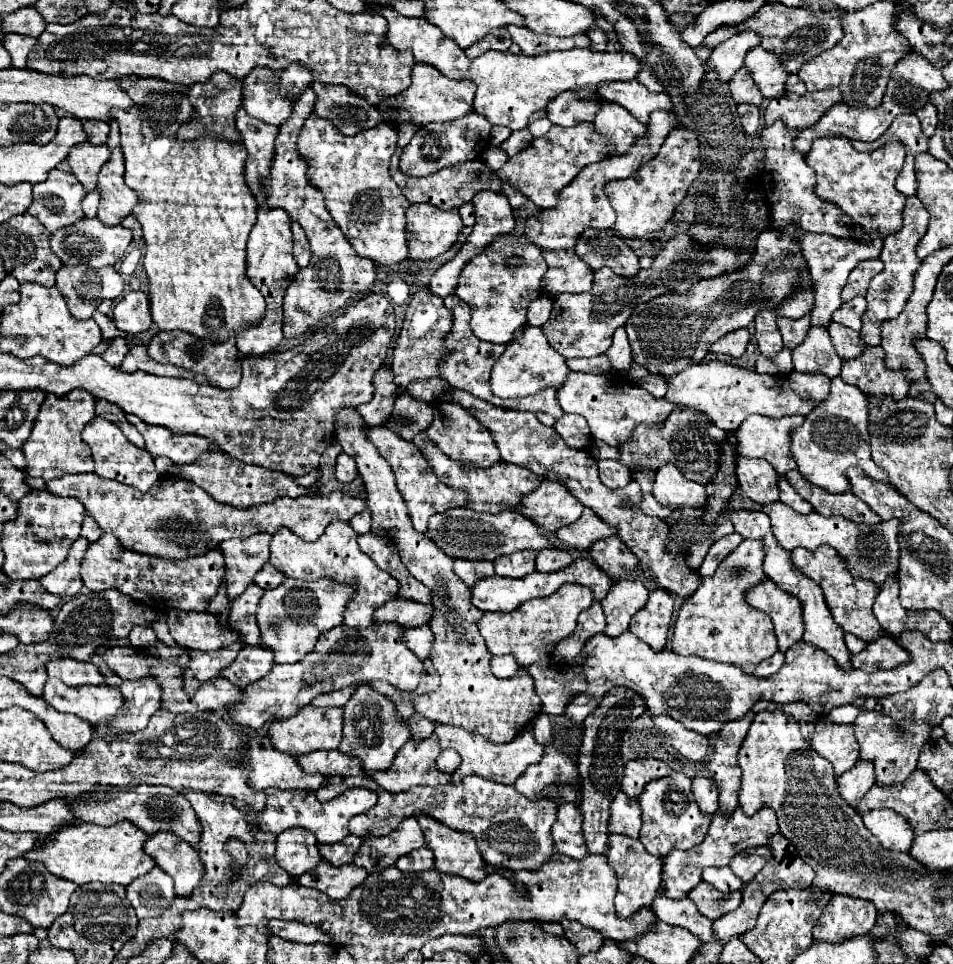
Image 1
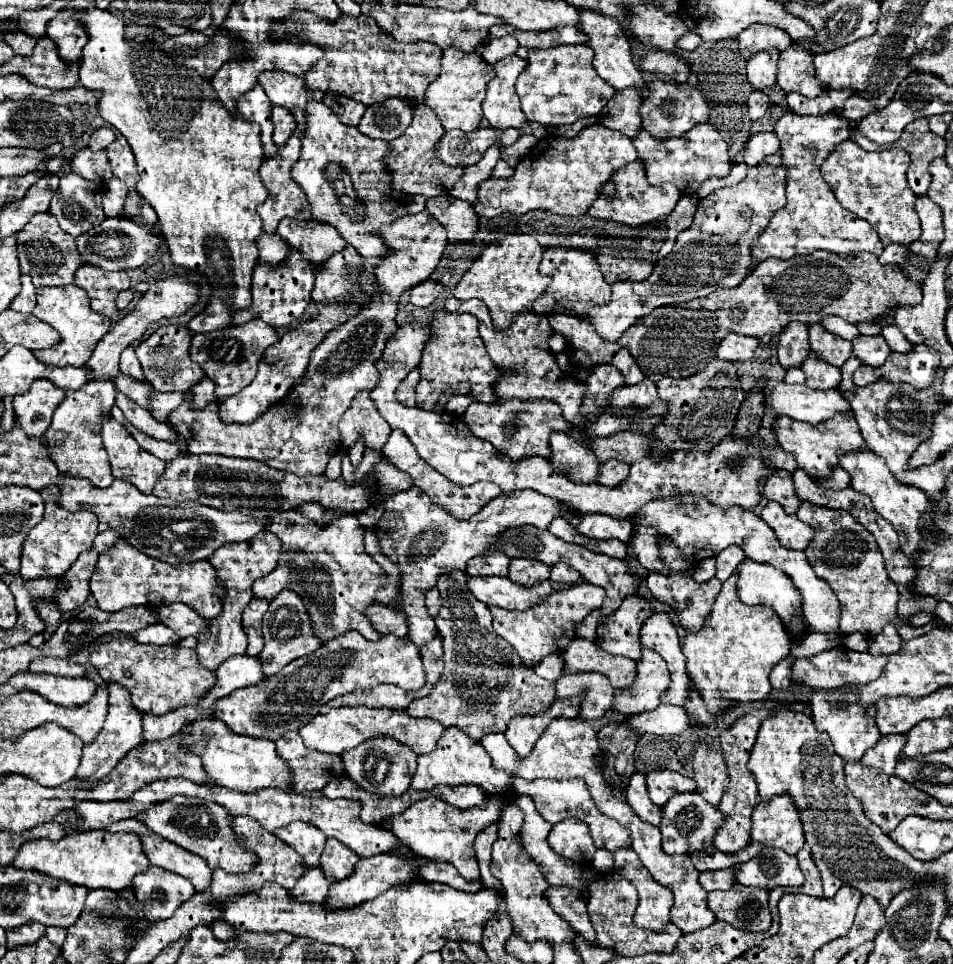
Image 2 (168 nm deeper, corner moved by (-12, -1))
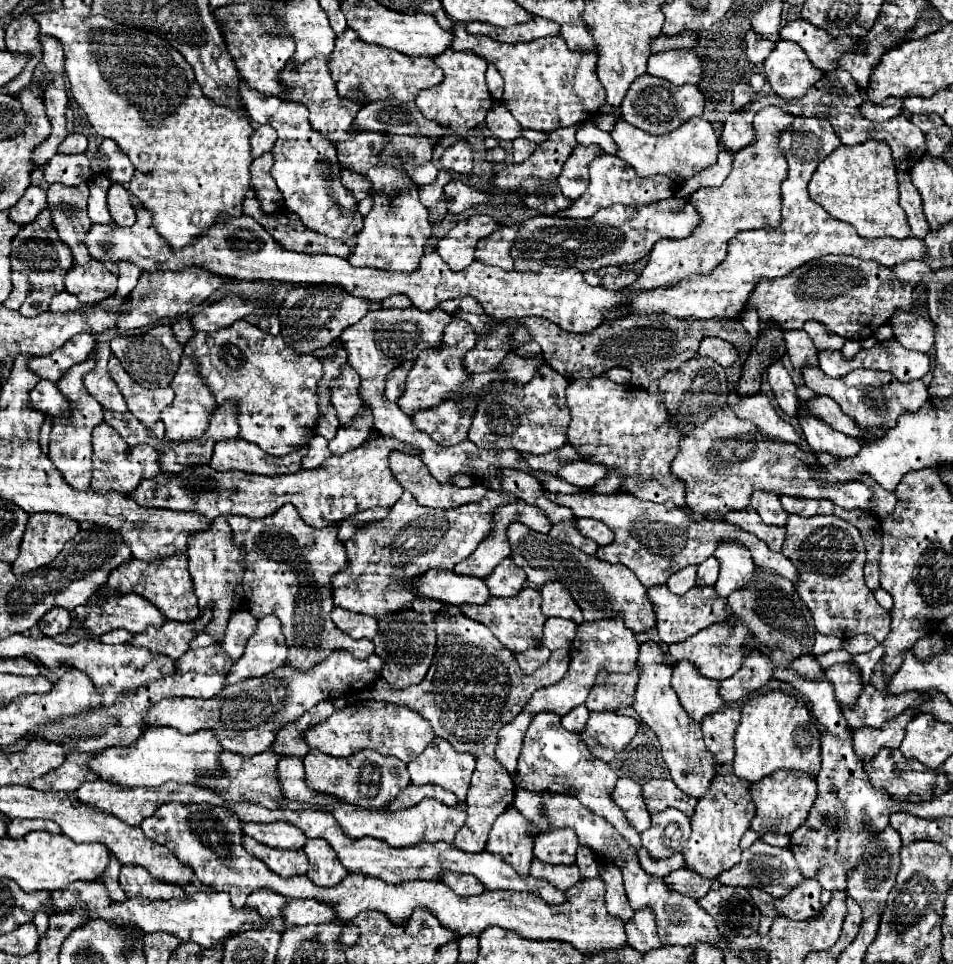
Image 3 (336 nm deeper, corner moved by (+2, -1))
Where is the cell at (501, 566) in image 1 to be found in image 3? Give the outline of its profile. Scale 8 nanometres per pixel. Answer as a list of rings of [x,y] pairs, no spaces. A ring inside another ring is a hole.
[[[507,557],[483,581],[491,595],[513,597],[523,589],[527,577],[525,577],[525,571],[521,567],[517,567],[511,557]]]

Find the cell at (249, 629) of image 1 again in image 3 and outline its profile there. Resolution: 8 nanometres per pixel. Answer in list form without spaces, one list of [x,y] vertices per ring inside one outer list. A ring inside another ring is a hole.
[[[235,611],[229,617],[221,647],[233,661],[237,661],[243,655],[249,637],[255,633],[255,627],[257,627],[257,619],[249,611]]]

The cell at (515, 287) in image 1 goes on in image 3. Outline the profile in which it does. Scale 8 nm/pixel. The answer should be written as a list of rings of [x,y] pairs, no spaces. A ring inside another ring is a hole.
[[[499,227],[493,235],[483,237],[475,249],[475,257],[481,263],[503,267],[505,271],[513,269],[513,259],[509,257],[509,245],[515,237],[515,227]]]

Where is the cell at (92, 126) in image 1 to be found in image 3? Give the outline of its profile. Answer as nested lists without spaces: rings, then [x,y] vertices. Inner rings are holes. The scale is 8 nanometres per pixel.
[[[69,133],[65,137],[65,141],[57,147],[59,153],[85,153],[87,151],[87,137],[85,135],[77,135],[77,133]]]

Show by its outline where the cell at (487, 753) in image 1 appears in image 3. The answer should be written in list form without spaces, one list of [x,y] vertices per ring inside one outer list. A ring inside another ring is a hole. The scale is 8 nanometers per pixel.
[[[539,713],[535,715],[535,719],[531,721],[525,741],[523,741],[523,753],[519,757],[519,765],[517,765],[517,789],[529,789],[535,793],[543,793],[543,791],[551,791],[551,793],[567,793],[573,795],[581,801],[581,805],[585,805],[587,809],[595,811],[597,815],[605,817],[607,821],[611,821],[615,825],[615,829],[635,847],[641,845],[639,833],[625,821],[625,815],[621,813],[621,809],[617,809],[617,805],[611,799],[611,789],[617,781],[615,771],[603,763],[597,761],[589,749],[585,749],[585,743],[581,741],[581,737],[577,733],[571,733],[567,729],[561,727],[561,721],[555,713]]]

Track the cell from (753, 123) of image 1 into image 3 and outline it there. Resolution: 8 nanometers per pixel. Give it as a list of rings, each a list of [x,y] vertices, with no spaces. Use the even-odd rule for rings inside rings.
[[[737,83],[733,89],[733,107],[743,109],[751,101],[751,87],[747,83]]]

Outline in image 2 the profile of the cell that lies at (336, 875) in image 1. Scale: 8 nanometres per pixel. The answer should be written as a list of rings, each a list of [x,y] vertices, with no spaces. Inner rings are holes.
[[[317,867],[317,869],[305,871],[303,877],[297,881],[295,889],[291,889],[289,893],[291,893],[295,899],[299,899],[299,901],[325,903],[331,885],[333,885],[333,883],[327,879],[327,875],[323,873],[323,869]]]

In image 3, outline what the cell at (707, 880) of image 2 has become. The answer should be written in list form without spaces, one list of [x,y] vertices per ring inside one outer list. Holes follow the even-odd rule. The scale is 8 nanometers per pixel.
[[[677,869],[673,873],[669,873],[665,879],[665,885],[669,885],[673,891],[681,893],[681,895],[687,895],[691,899],[699,899],[699,897],[705,897],[705,893],[709,893],[711,885],[709,881],[705,881],[705,877],[689,871],[689,869]]]

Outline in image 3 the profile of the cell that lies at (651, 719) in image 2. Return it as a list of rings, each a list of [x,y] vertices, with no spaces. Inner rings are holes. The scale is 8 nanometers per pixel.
[[[603,711],[589,713],[585,729],[579,733],[593,757],[609,763],[635,737],[639,723],[633,717]]]

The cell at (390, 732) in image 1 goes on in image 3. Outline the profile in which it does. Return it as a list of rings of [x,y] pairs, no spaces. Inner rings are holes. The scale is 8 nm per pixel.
[[[311,749],[303,761],[305,761],[305,781],[309,789],[313,789],[319,795],[337,797],[345,803],[353,803],[363,809],[387,807],[411,781],[407,765],[403,761],[397,761],[397,757],[385,757],[381,753],[373,753],[371,749],[365,749],[345,759],[329,757],[319,749]]]

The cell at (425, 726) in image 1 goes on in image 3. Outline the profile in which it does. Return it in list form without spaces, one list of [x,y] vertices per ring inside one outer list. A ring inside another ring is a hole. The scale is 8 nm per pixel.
[[[353,703],[341,711],[335,711],[327,721],[305,733],[305,741],[319,751],[333,757],[349,757],[361,749],[373,749],[381,755],[397,757],[405,763],[413,761],[431,741],[435,739],[429,721],[425,721],[417,711],[395,705],[395,703]]]

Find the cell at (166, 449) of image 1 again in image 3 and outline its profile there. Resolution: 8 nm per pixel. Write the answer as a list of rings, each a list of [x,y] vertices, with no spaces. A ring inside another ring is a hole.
[[[97,343],[95,349],[95,367],[85,373],[83,377],[83,383],[87,387],[89,385],[89,393],[109,411],[117,411],[117,413],[125,413],[127,411],[127,405],[125,405],[125,399],[121,397],[117,385],[113,385],[113,379],[109,377],[107,373],[107,361],[111,357],[111,349],[107,343]]]

